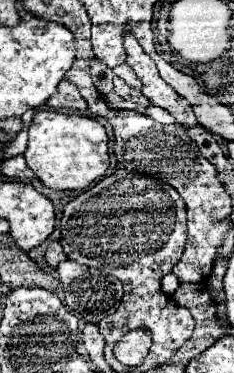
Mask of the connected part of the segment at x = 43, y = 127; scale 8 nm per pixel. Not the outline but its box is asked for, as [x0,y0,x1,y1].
[25,111,109,189]

